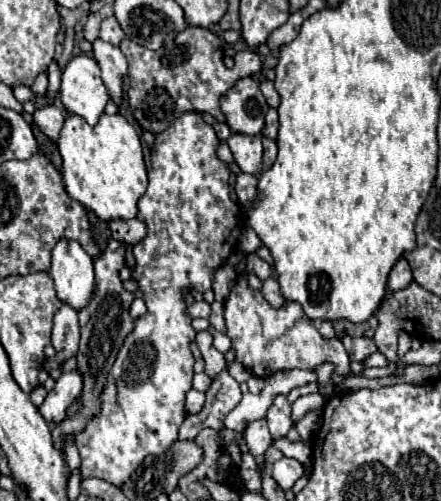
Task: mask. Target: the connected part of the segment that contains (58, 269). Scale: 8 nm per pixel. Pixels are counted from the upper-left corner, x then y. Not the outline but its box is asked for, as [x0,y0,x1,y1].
[50,241,92,311]

